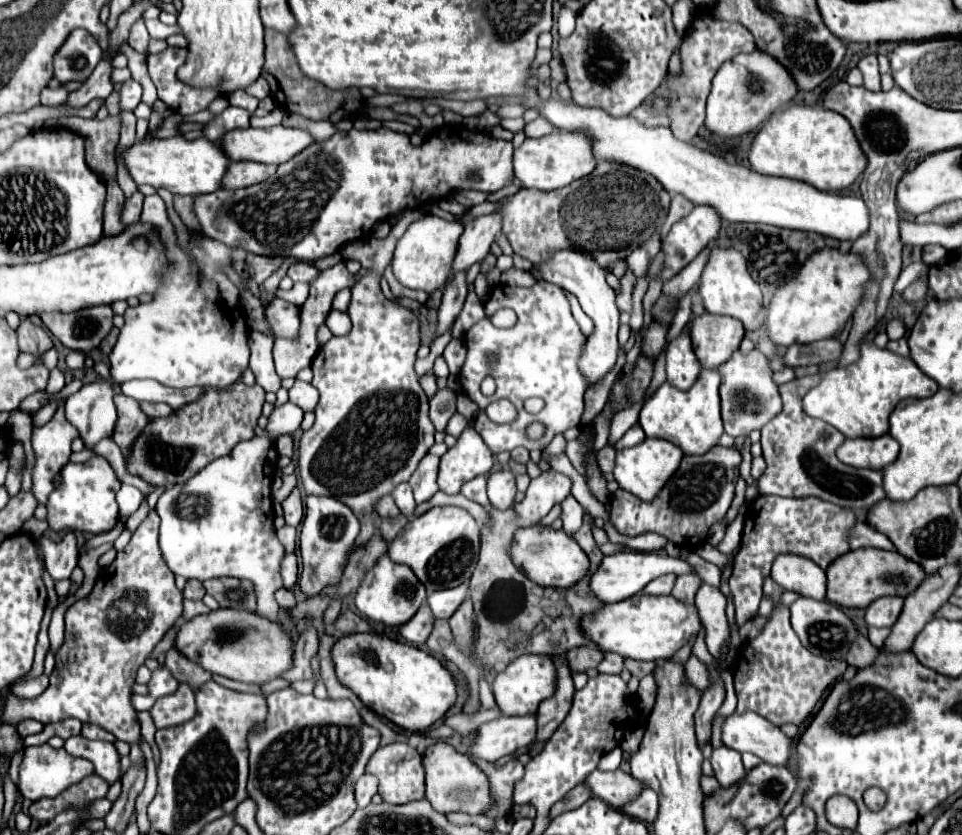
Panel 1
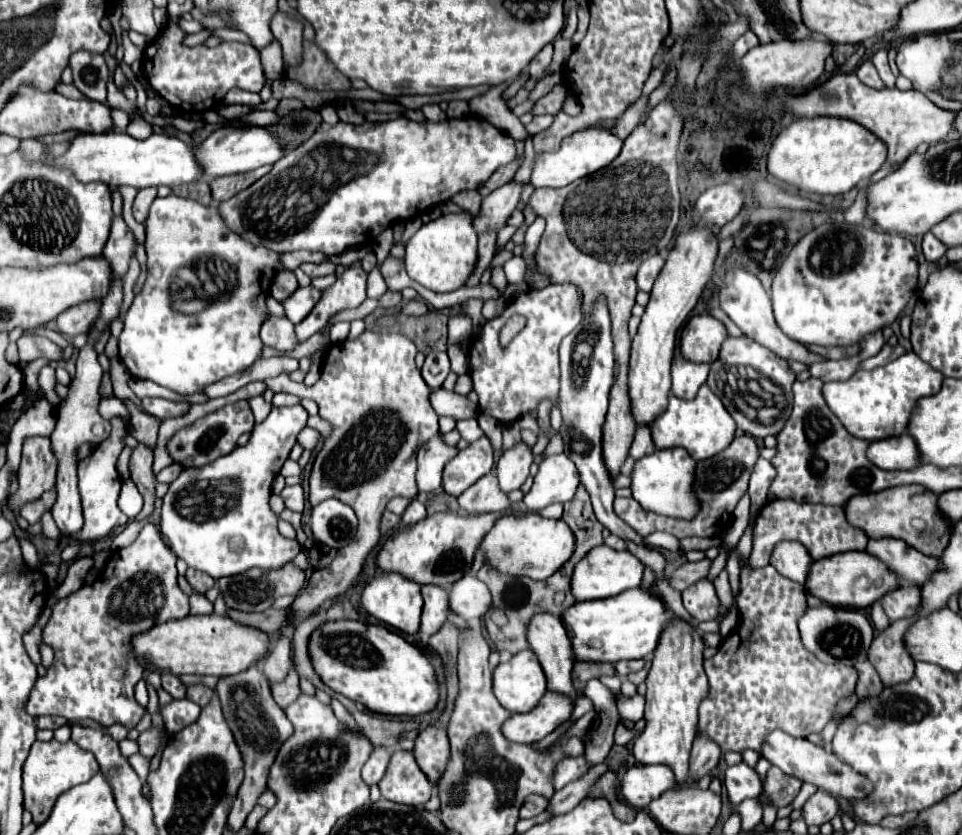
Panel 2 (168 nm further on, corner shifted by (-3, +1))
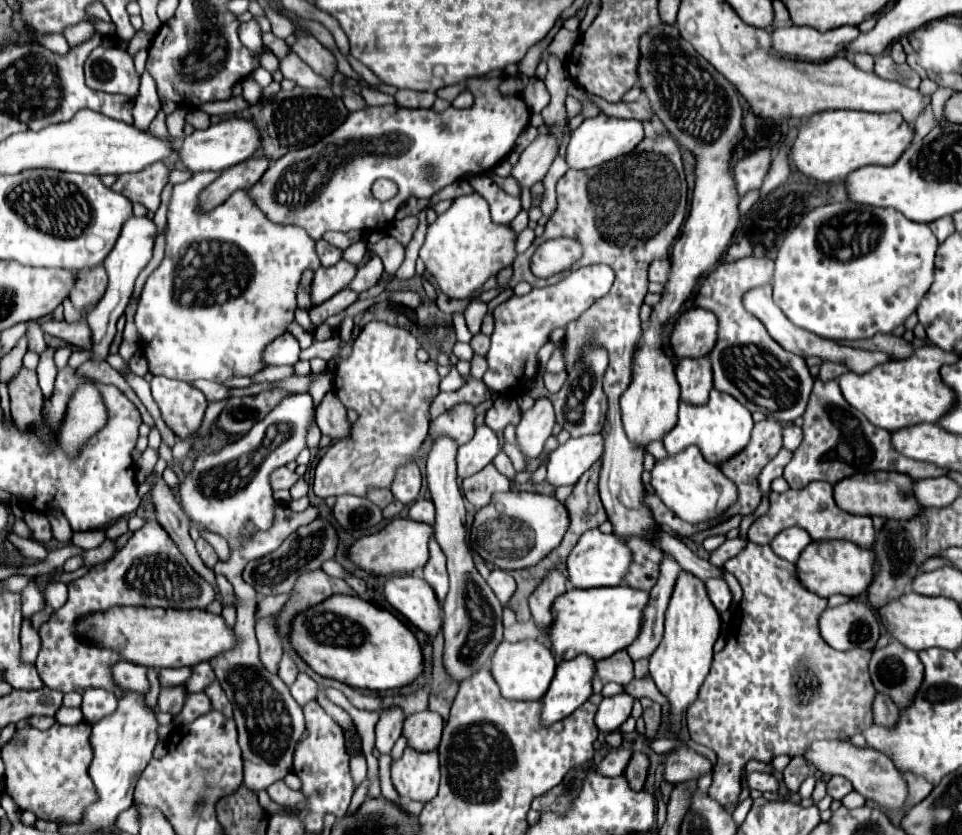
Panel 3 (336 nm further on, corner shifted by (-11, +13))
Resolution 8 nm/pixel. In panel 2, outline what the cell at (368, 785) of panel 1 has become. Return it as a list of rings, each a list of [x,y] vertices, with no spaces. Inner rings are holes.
[[[374,746],[374,752],[370,756],[370,760],[364,764],[362,768],[362,778],[368,786],[372,784],[378,784],[380,778],[384,776],[386,772],[386,766],[390,762],[390,750],[388,748],[382,748],[382,746]]]

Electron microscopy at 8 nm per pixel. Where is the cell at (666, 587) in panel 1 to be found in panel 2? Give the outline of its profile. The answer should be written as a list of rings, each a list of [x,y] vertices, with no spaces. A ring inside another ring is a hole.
[[[704,558],[704,560],[700,560],[700,562],[688,562],[688,564],[680,566],[678,570],[674,570],[674,572],[668,576],[668,584],[670,584],[674,590],[682,592],[682,590],[686,590],[690,584],[694,584],[694,582],[698,582],[702,576],[706,576],[708,570],[710,570],[710,564],[712,564],[712,562],[710,562],[708,558]]]

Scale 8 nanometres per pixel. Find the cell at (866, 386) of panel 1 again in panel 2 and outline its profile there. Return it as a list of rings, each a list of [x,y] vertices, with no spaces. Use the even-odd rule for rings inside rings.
[[[906,352],[886,366],[874,370],[858,370],[850,380],[826,382],[822,396],[832,414],[852,436],[874,442],[890,436],[900,436],[906,430],[916,400],[922,396],[938,394],[942,380],[944,376],[940,372],[934,372],[934,368],[922,362],[914,352]]]

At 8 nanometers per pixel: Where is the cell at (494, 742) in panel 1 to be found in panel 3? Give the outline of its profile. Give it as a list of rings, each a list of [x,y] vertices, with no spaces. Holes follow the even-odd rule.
[[[576,656],[574,660],[562,660],[556,666],[556,676],[546,692],[546,696],[542,698],[542,722],[544,724],[554,724],[566,716],[570,716],[580,704],[584,704],[590,696],[592,696],[592,680],[596,676],[596,662],[590,656]]]

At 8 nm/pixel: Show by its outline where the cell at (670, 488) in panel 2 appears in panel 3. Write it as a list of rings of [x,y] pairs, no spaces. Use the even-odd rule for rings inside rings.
[[[696,446],[686,448],[676,456],[668,456],[666,460],[656,462],[652,470],[652,488],[658,498],[684,522],[688,524],[704,524],[710,520],[718,520],[726,514],[726,510],[736,502],[738,488],[732,480],[722,476],[718,466],[704,460]]]

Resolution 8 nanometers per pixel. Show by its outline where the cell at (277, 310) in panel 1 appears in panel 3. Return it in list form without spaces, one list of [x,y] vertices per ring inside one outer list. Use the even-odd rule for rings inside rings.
[[[340,260],[330,268],[318,268],[312,282],[312,304],[322,304],[326,298],[332,298],[336,292],[344,290],[356,276],[356,270],[358,266],[346,260]]]

